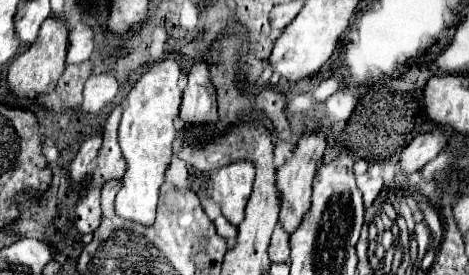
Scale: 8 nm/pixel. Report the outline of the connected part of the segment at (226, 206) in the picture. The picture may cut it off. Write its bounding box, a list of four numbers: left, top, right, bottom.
[206,160,254,224]

